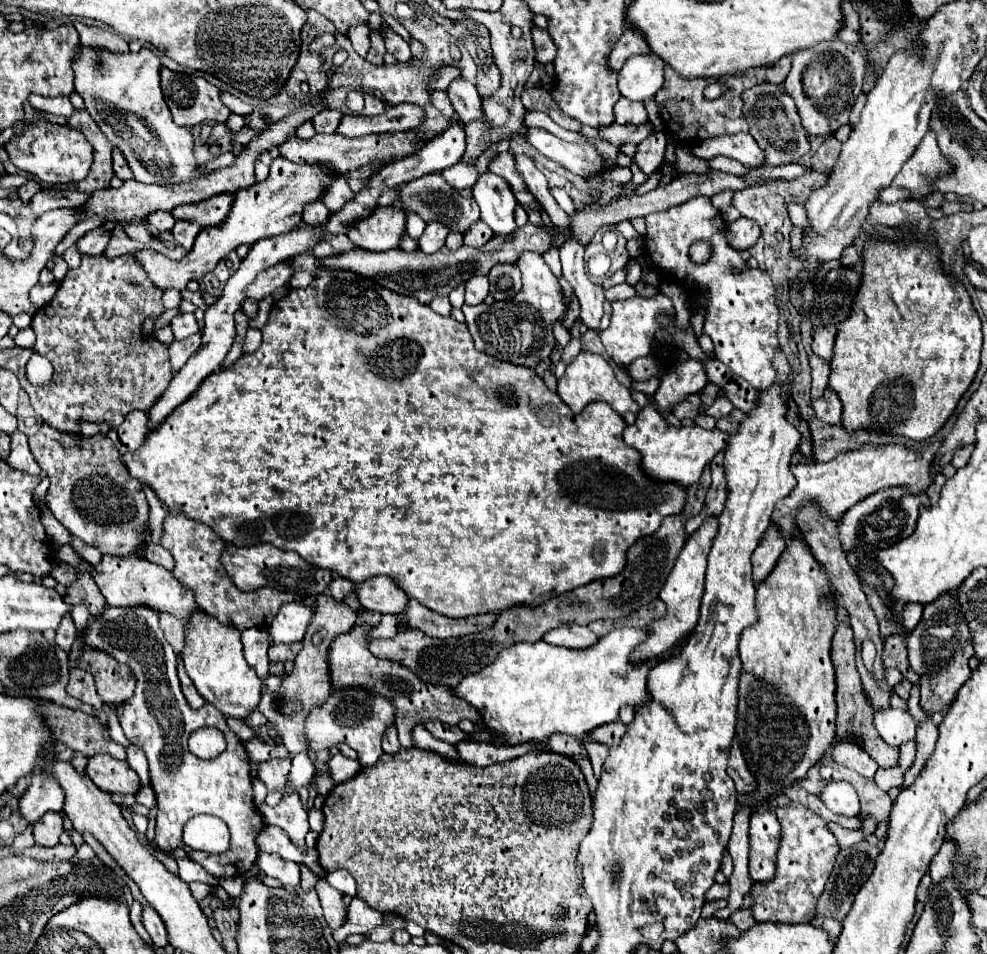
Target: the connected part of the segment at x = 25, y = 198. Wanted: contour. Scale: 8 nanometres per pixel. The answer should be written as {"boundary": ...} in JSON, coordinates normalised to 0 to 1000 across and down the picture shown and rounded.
{"boundary":[[[28,189],[28,191],[26,191],[22,197],[20,197],[20,201],[18,201],[18,208],[22,210],[22,214],[30,214],[32,205],[34,205],[34,203],[41,199],[39,195],[41,195],[41,193],[39,193],[36,189]]]}

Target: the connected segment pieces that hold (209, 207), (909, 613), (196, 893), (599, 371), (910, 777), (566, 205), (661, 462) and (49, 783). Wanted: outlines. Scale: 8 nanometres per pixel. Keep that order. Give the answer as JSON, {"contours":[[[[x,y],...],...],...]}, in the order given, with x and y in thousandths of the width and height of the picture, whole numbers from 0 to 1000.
{"contours":[[[[221,203],[207,212],[199,214],[184,214],[174,220],[178,231],[195,231],[205,239],[215,235],[223,235],[227,226],[231,226],[231,218],[235,218],[235,203]]],[[[922,632],[916,635],[914,642],[914,655],[925,660],[934,649],[935,635],[931,632]]],[[[194,925],[191,926],[191,931],[195,935],[197,941],[203,945],[209,939],[212,938],[214,929],[204,925]]],[[[590,367],[575,384],[573,384],[573,390],[571,394],[565,398],[565,415],[578,426],[578,430],[582,434],[588,434],[590,428],[602,419],[610,419],[610,421],[616,421],[628,436],[634,434],[634,432],[646,432],[648,426],[638,417],[638,409],[634,405],[630,405],[624,396],[622,396],[622,390],[620,390],[620,384],[606,371],[602,369],[596,369],[596,367]]],[[[940,751],[940,755],[936,755],[932,761],[930,761],[930,765],[928,765],[928,778],[930,778],[930,790],[928,790],[928,797],[926,797],[926,801],[918,807],[918,811],[916,811],[916,824],[920,824],[920,822],[924,822],[926,818],[928,818],[928,813],[932,811],[932,807],[936,805],[936,801],[938,801],[938,797],[944,792],[944,786],[946,786],[946,780],[948,780],[948,776],[950,776],[950,761],[942,755],[942,751]]],[[[561,197],[561,199],[559,199],[559,205],[561,205],[563,214],[567,214],[567,218],[571,218],[571,222],[575,222],[575,224],[584,222],[584,218],[582,218],[582,214],[580,214],[578,205],[575,205],[571,199],[567,199],[567,197]]],[[[655,426],[646,432],[640,447],[632,451],[632,463],[650,476],[650,491],[663,503],[681,503],[691,509],[705,507],[713,488],[732,472],[738,470],[738,455],[723,451],[713,451],[709,447],[679,447],[663,426]]],[[[34,809],[30,813],[30,824],[20,836],[20,851],[30,864],[39,862],[49,849],[63,849],[65,828],[49,809]]]]}

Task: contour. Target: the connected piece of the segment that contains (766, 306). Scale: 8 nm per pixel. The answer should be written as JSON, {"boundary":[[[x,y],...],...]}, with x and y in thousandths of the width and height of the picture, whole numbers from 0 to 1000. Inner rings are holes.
{"boundary":[[[703,205],[693,214],[665,222],[655,229],[655,237],[655,262],[659,273],[681,294],[705,300],[717,314],[713,350],[721,354],[725,375],[766,409],[778,407],[786,396],[782,375],[788,365],[786,346],[790,333],[780,289],[770,281],[758,281],[754,270],[738,258],[736,233],[715,205]],[[705,252],[717,252],[721,256],[721,270],[717,277],[707,279],[699,273],[697,260]],[[744,281],[750,281],[750,287],[742,287]]]}

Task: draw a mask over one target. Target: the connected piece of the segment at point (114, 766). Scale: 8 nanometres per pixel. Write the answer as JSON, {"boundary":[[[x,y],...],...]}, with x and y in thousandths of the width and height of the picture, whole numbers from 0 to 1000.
{"boundary":[[[97,790],[89,797],[87,811],[105,830],[138,832],[142,828],[140,811],[126,799],[109,790]]]}

